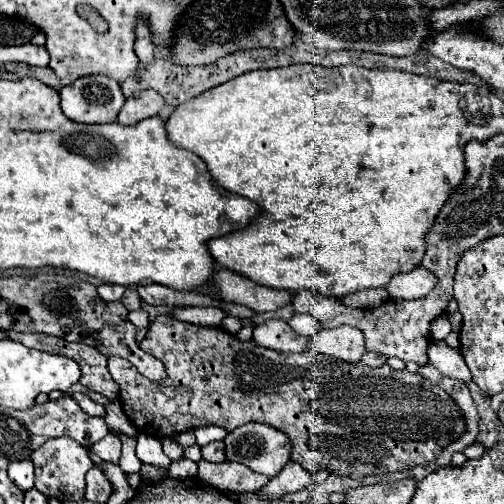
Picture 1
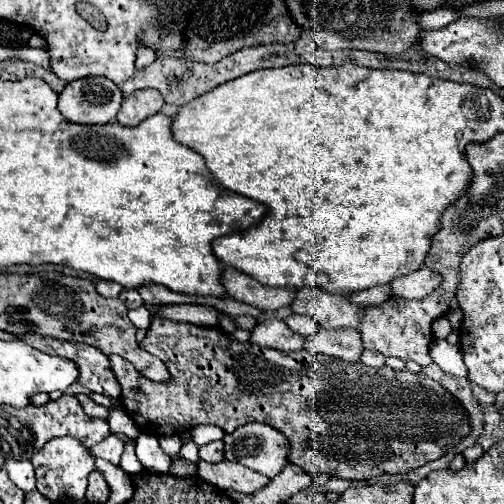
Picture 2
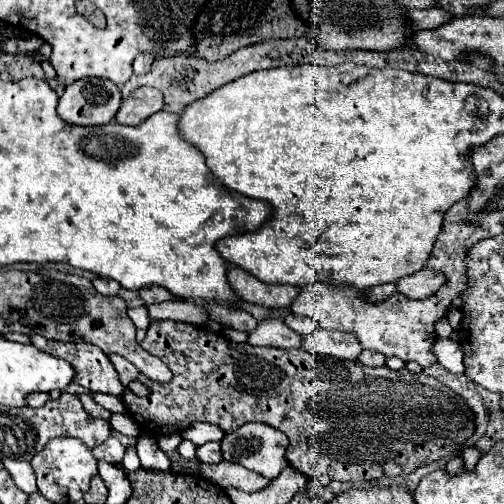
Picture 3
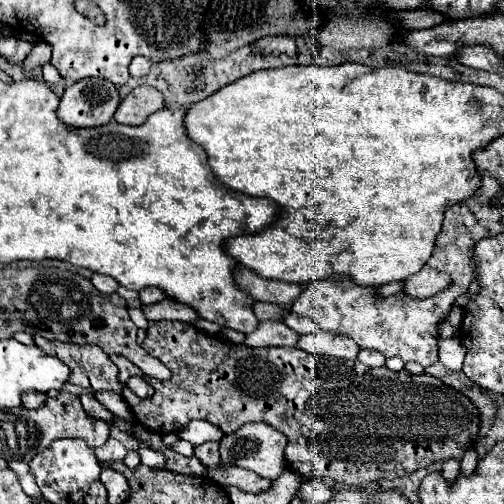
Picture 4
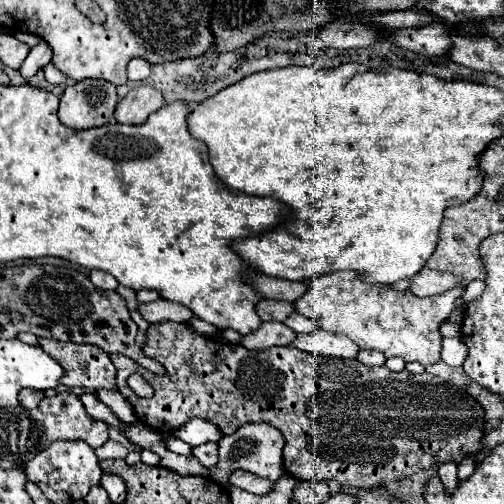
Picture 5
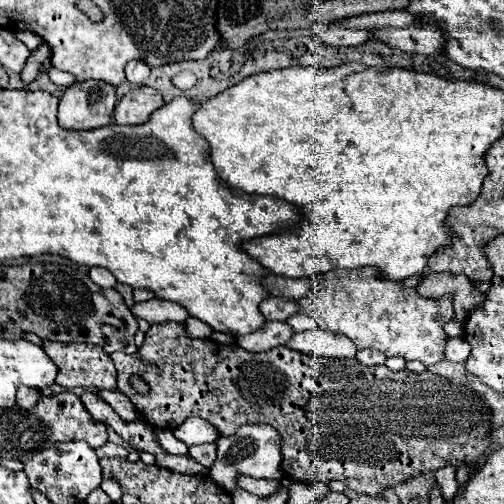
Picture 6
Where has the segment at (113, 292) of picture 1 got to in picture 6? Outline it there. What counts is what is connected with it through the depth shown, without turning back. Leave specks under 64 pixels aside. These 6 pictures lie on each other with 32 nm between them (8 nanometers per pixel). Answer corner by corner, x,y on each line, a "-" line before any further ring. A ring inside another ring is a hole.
92,266
88,274
90,274
90,278
92,278
98,286
102,286
102,288
114,288
114,284
116,284
116,278
114,278
106,268

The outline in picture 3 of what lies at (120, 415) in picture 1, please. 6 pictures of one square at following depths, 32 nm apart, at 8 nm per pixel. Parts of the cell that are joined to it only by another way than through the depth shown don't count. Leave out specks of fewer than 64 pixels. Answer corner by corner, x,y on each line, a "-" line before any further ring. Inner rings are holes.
112,414
112,420
110,420
110,426
126,436
138,436
138,426
134,424
134,420
130,416
124,416
124,414

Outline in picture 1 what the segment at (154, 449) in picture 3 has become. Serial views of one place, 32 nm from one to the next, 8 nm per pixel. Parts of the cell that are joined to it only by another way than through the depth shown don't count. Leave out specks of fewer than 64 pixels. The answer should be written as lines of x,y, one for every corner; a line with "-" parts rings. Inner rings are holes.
138,434
136,438
136,456
142,460
142,464
152,464
158,468
168,468
170,466
170,458
162,452
162,444
158,438
154,436
146,436
146,434

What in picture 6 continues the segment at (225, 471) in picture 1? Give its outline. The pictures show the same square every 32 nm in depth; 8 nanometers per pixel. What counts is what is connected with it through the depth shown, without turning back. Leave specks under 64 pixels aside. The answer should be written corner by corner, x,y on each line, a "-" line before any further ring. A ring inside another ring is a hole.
240,478
240,486
252,494
258,494
262,498
272,496
280,488
280,480
256,480
256,478

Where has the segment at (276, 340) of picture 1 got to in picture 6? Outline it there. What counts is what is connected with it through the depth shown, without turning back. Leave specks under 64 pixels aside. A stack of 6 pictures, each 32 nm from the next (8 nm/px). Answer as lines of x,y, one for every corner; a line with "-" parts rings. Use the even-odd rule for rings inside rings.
266,322
252,334
238,336
236,344
240,344
248,352
266,352
276,346
284,346
292,336
292,326
288,322

